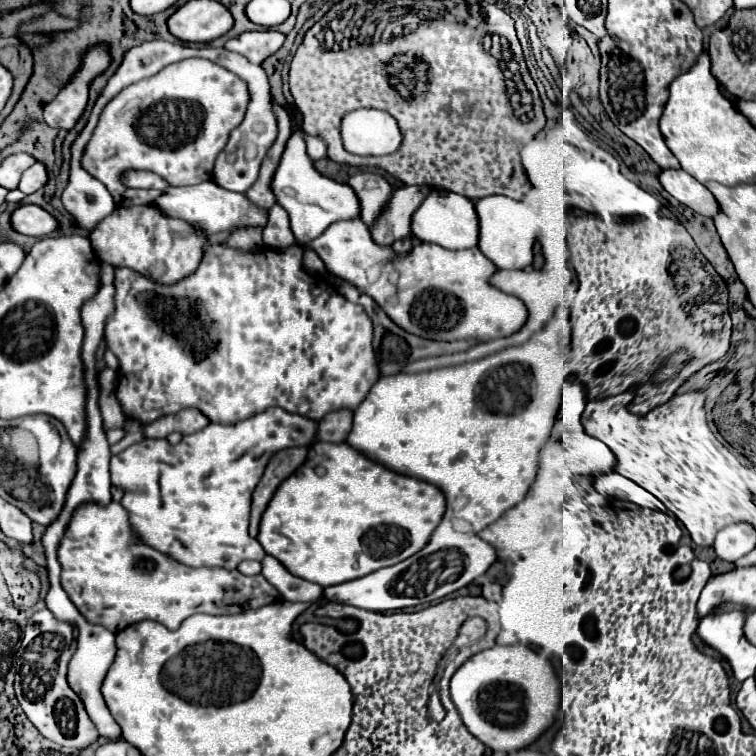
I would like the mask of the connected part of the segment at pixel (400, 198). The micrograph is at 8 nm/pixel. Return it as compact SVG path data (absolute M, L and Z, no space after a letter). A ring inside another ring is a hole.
M401 187L395 189L395 197L387 205L387 211L375 223L371 235L381 247L393 245L409 237L409 223L413 211L429 195L429 187Z

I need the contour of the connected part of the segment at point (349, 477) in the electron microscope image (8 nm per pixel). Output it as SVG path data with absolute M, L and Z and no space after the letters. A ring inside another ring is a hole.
M319 441L309 447L307 461L277 487L263 513L257 541L263 545L267 555L279 559L293 575L321 587L333 587L337 583L369 575L377 569L391 567L415 555L429 543L443 515L445 495L435 485L417 477L395 473L381 463L371 461L349 443Z

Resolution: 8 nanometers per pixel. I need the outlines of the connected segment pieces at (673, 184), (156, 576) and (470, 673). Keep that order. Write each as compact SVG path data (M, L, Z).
M665 169L661 171L659 181L669 195L697 213L713 217L719 211L713 193L683 169Z
M89 503L89 505L79 507L79 511L75 511L75 515L73 515L73 519L71 519L71 523L69 523L69 529L67 529L67 533L65 533L65 537L63 537L61 545L59 545L59 563L61 563L61 567L63 567L63 571L61 571L61 585L63 585L63 589L67 591L69 599L75 603L75 607L83 613L83 617L85 617L87 621L97 623L97 625L103 625L103 627L107 627L107 629L113 631L113 633L119 633L119 631L123 631L125 627L129 627L129 625L133 625L133 623L139 623L139 621L145 621L145 619L159 621L159 623L163 623L167 629L177 629L189 615L195 615L195 613L231 615L231 613L241 613L241 611L247 611L247 609L263 607L263 605L269 605L269 603L281 599L279 593L263 579L263 575L247 577L247 575L241 575L237 569L235 569L235 571L223 571L223 569L205 569L205 567L203 567L203 571L201 571L201 569L191 569L191 567L183 567L183 565L171 563L171 561L167 559L167 555L159 555L159 551L155 551L155 549L151 549L151 547L139 543L139 541L133 537L131 529L129 529L127 511L125 511L119 503L109 503L107 507L95 507L93 503Z
M495 645L473 655L451 679L451 699L467 731L487 749L505 755L537 741L561 709L561 679L553 663L529 647Z

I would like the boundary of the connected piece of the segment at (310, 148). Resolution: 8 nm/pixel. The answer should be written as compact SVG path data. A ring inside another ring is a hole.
M305 135L305 143L307 154L312 161L319 161L319 159L325 157L325 153L327 153L327 145L325 145L325 141L323 141L321 137Z

